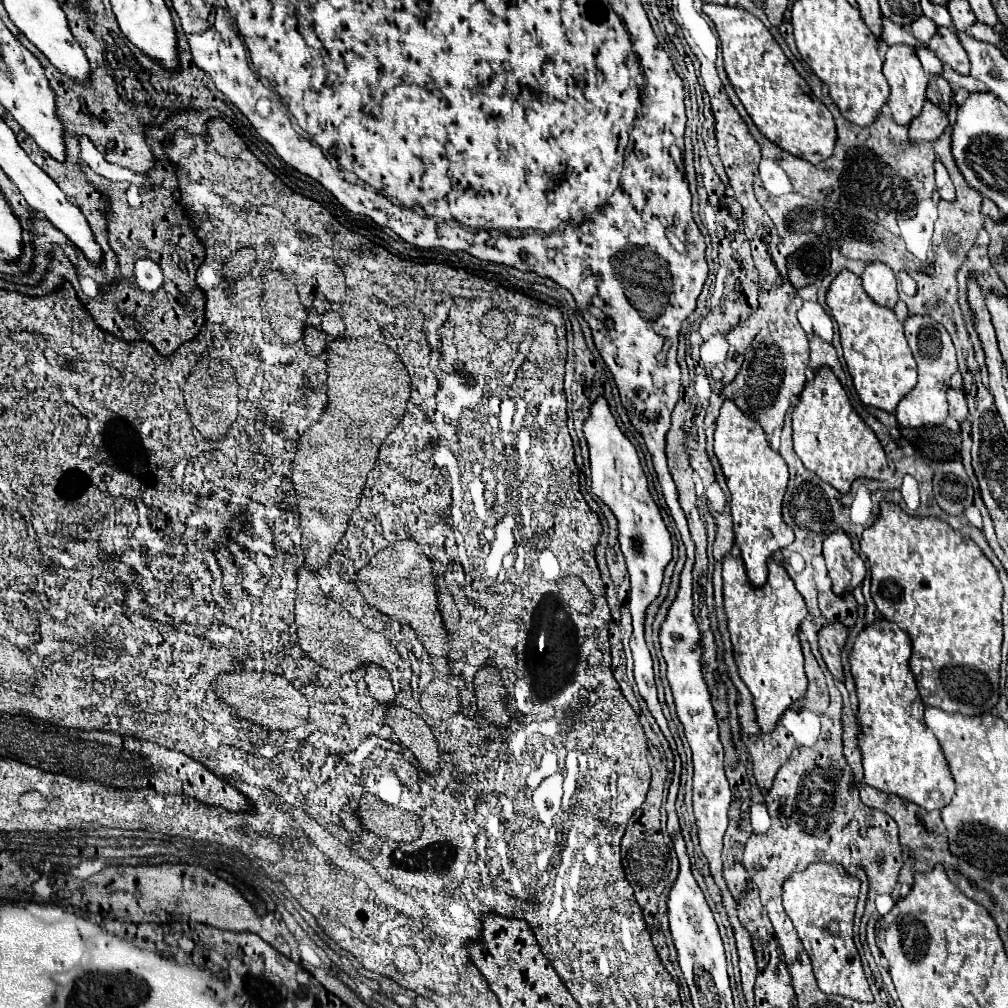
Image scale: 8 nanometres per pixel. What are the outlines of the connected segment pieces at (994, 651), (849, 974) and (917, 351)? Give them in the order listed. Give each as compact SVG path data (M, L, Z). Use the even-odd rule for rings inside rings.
M880 502L876 522L862 532L862 552L868 556L872 574L872 600L880 614L896 622L912 640L910 668L926 706L944 712L986 714L998 704L998 668L1002 648L1002 582L994 564L966 536L940 518L908 516L898 504Z
M812 862L804 872L796 872L784 882L784 908L812 960L818 986L826 994L840 994L858 1002L872 1002L872 992L852 940L852 920L858 892L860 880L848 874L840 864Z
M908 316L904 320L904 332L906 340L912 348L912 354L918 362L918 384L914 390L910 390L896 408L896 418L906 428L920 428L920 426L938 426L948 416L948 404L946 404L946 390L950 386L950 378L954 372L958 372L956 362L956 350L952 344L950 334L946 328L936 322L930 316Z

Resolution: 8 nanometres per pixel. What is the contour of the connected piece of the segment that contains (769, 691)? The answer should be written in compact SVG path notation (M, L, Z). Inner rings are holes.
M728 552L722 560L724 576L724 608L728 616L730 640L742 680L754 696L754 708L762 732L772 732L782 712L804 696L808 678L804 672L804 656L800 648L800 622L806 618L806 604L796 590L786 568L772 558L768 560L768 582L760 588L752 586L740 556Z

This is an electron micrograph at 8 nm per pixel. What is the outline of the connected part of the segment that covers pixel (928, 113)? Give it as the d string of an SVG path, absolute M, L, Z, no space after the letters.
M926 100L922 114L918 118L914 118L910 124L910 138L934 142L936 138L940 138L940 134L944 132L946 126L948 126L946 114L938 106L934 106L930 100Z

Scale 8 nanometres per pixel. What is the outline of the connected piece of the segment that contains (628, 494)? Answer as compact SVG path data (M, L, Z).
M598 398L590 408L590 418L584 422L584 436L590 450L590 492L600 498L610 512L614 514L618 522L618 544L624 554L624 562L630 574L630 614L632 614L632 654L634 654L634 678L638 684L638 692L644 698L650 714L658 722L662 734L666 740L672 740L672 734L668 730L666 718L662 714L662 706L656 698L656 684L654 684L654 672L652 672L652 656L644 640L644 620L646 620L646 608L656 600L662 588L662 578L668 562L672 560L672 542L670 532L666 530L666 524L662 522L660 510L654 504L648 482L644 476L644 470L640 466L640 458L636 454L636 448L632 442L620 432L616 426L614 416L610 414L606 398Z

